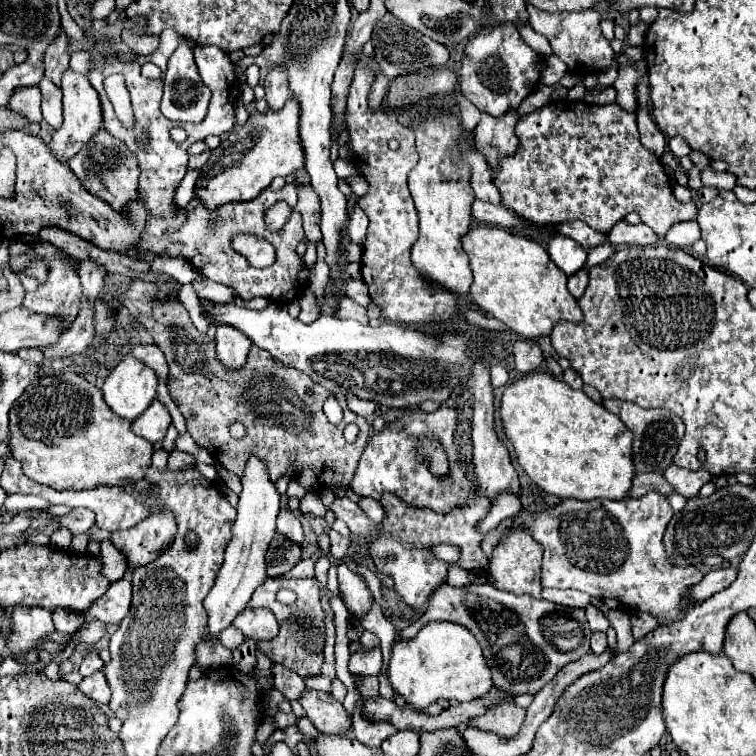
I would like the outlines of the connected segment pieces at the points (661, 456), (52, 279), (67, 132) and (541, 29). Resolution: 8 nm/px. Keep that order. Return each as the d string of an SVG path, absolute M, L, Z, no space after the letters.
M604 399L602 407L608 409L610 413L618 413L622 423L634 433L632 457L634 457L636 473L646 473L646 471L662 473L672 463L672 457L678 449L678 441L682 439L684 433L684 425L680 417L676 417L668 409L644 409L638 407L636 403L620 401L620 399Z
M44 240L35 243L32 250L40 257L50 261L50 275L46 277L44 283L38 285L36 291L30 291L30 293L24 295L24 307L32 309L34 313L44 313L44 315L48 315L52 319L58 319L64 329L70 329L70 325L78 317L78 309L80 309L84 293L82 293L82 283L80 283L78 275L68 269L68 260L77 260L77 263L79 261Z
M70 67L64 71L62 75L62 95L64 95L64 123L60 125L60 129L52 135L52 141L50 141L50 149L52 153L60 159L60 161L66 161L70 159L72 155L76 155L82 145L86 141L90 141L90 137L102 127L102 111L100 111L100 101L98 101L98 93L96 89L90 85L88 77L82 75L82 73L76 73L72 71Z
M526 5L526 11L532 29L550 41L554 55L558 55L568 65L572 75L576 77L598 75L612 65L614 51L610 47L610 41L600 31L600 15L594 9L546 13L542 9L536 9L534 5Z

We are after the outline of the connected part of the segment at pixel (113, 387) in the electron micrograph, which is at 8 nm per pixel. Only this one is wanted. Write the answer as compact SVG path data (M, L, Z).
M128 355L110 371L102 385L102 393L104 401L118 417L134 421L154 401L156 385L156 373Z

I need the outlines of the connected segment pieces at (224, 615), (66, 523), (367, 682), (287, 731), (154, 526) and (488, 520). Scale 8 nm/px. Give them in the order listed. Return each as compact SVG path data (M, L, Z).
M250 457L244 477L242 477L242 493L238 503L238 517L234 521L232 529L232 541L226 549L224 565L218 571L216 583L210 589L204 605L208 611L208 629L212 635L212 641L198 645L198 659L196 663L202 667L202 671L230 667L232 665L232 651L220 645L218 635L222 629L230 627L236 615L248 607L252 593L268 579L266 575L266 551L270 547L270 541L276 537L276 517L280 511L280 495L276 487L266 479L266 467L262 467L262 461L258 457Z
M78 507L78 509L72 509L68 515L56 519L56 523L60 527L66 527L72 535L80 535L80 533L86 533L94 525L94 513L84 507Z
M360 675L356 677L356 689L362 697L378 695L378 677L376 675Z
M296 724L283 728L281 730L276 730L274 733L276 733L276 738L273 736L274 738L272 744L275 744L279 741L282 742L284 739L287 742L289 740L289 748L295 755L297 755L297 742L303 740L303 733Z
M154 513L126 531L114 531L110 541L118 547L130 569L138 569L154 561L174 539L176 521L172 513Z
M500 493L498 499L492 503L488 515L486 515L478 525L476 525L478 533L486 535L488 531L496 529L504 519L512 517L514 511L520 511L520 509L522 509L522 505L520 505L520 499L518 499L518 497L508 495L508 493Z

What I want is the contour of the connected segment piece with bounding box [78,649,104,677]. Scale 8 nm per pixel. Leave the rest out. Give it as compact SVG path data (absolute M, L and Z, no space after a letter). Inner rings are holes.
M88 651L88 655L84 657L84 661L80 663L80 675L84 675L84 677L88 677L88 675L92 675L92 673L96 673L98 669L102 669L104 667L104 661L100 659L100 655L98 655L98 651Z

